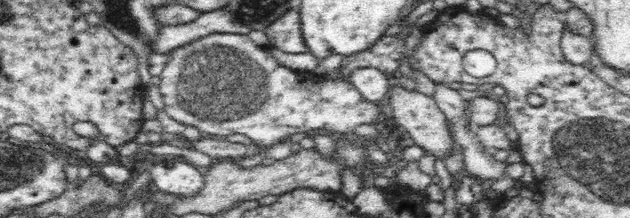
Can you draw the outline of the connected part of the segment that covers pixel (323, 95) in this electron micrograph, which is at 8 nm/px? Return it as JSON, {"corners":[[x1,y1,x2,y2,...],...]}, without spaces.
{"corners":[[205,35,195,42,173,49,169,56,170,60,160,75,158,85,166,115,183,125,193,125,201,132,205,131,211,135,247,135,252,141,252,148,259,144,269,147,295,133,354,133,358,125,374,124,382,108,375,102,365,100,347,79,323,79,313,83,309,75,299,75,295,70,282,66,266,46,257,46,248,35]]}

